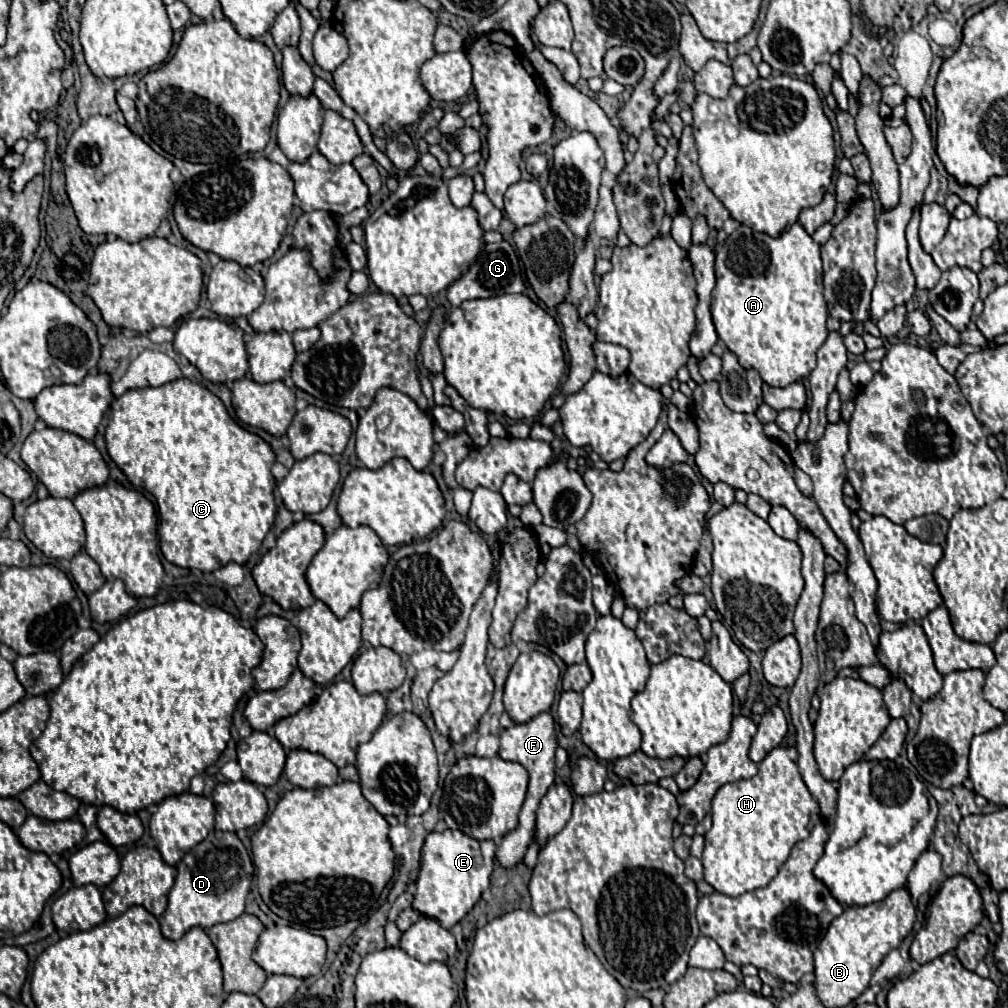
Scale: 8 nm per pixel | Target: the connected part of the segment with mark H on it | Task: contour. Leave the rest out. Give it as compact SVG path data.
M778 746L758 764L756 776L724 784L712 800L712 828L704 834L704 880L726 896L766 886L790 856L796 842L806 840L820 820L820 808L808 792L797 766L794 747Z

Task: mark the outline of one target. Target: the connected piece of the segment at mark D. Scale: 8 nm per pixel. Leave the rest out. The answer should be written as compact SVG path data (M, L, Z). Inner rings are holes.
M212 830L198 848L186 852L186 856L176 864L178 876L170 890L168 908L160 916L162 934L170 940L182 938L190 928L200 926L204 930L218 922L230 922L244 912L246 896L252 886L254 866L248 856L246 846L234 832Z

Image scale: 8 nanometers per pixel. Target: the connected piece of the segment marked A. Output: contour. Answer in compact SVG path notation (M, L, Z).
M798 222L778 238L754 232L748 226L738 226L726 242L716 248L716 286L710 310L718 338L738 356L744 368L756 368L766 384L788 386L806 378L816 368L816 350L828 336L820 246Z

